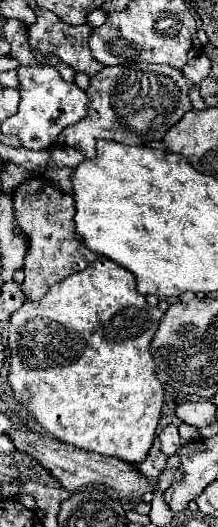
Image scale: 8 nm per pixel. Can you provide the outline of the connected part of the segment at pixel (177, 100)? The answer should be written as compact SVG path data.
M138 63L136 67L104 67L90 79L88 97L92 105L86 119L66 127L60 133L60 139L66 145L84 151L90 159L94 159L98 139L112 139L126 145L148 145L150 141L160 141L166 131L192 109L188 95L192 87L194 83L170 65Z

